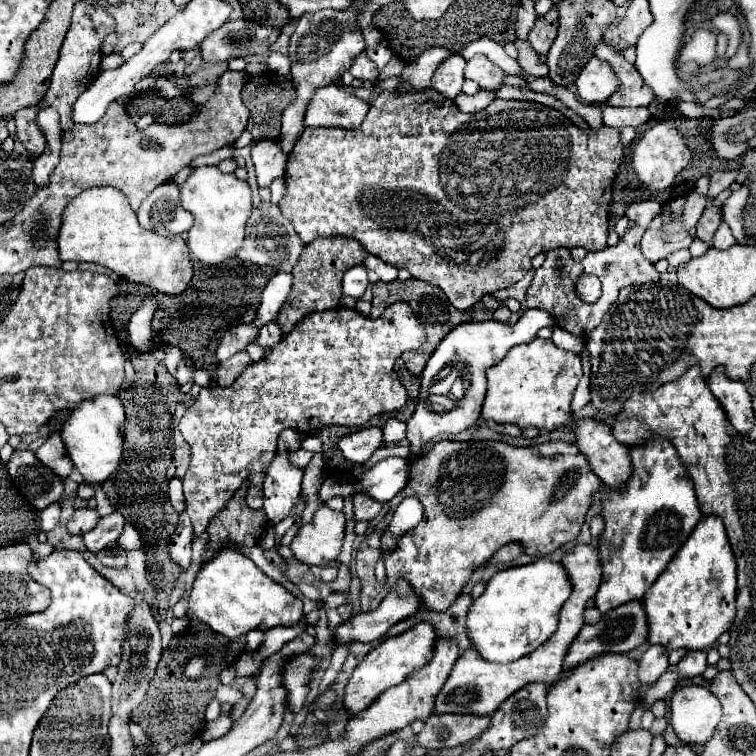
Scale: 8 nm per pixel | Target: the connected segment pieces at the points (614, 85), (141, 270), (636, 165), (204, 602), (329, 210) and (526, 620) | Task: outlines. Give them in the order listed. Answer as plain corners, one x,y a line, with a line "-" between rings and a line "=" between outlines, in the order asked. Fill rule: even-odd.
595,56
581,70
575,84
577,84
577,94
585,104
605,102
619,90
619,78
615,76
613,68
=
111,186
91,188
67,204
57,236
57,250
61,260
101,264
129,282
149,286
163,294
181,294
193,276
185,240
181,236
159,236
141,228
127,196
=
655,124
637,142
631,158
633,158
633,170
635,170
637,180
639,180
639,186
637,186
637,190
641,192
639,196
643,200
649,200
655,192
667,190
673,184
675,176
689,164
691,150
687,148
683,136
675,128
671,128
667,124
=
225,548
205,562
197,572
187,616
207,624
211,630
227,638
237,638
251,630
265,632
269,628
297,624
303,616
303,602
287,592
281,584
265,576
247,556
=
383,90
371,102
371,108
363,120
363,124
355,130
343,128
305,128
299,140
295,142
293,154
289,154
287,170
285,170
285,186
287,192
279,202
279,210
283,216
293,224
297,236
309,244
317,238
331,238
331,236
345,236
355,238
363,248
379,256
383,262
395,268
407,268
413,278
423,280
427,284
439,286
451,304
457,310
469,310
477,304
485,294
493,294
499,288
509,288
525,272
529,272
529,260
533,260
539,252
549,252
555,248
575,248
583,246
589,252
603,250
607,246
607,232
609,232
609,206
613,202
613,180
617,168
623,160
623,144
619,140
617,128
599,128
599,130
581,130
561,112
535,104
535,102
517,102
517,100
501,100
495,98
487,108
475,114
463,114
453,100
441,96
435,90
421,90
421,92
391,92
=
539,558
525,566
513,566
491,576
483,594
473,602
467,628
471,648
487,662
513,662
531,654
557,628
559,610
571,596
571,580
563,572
561,562

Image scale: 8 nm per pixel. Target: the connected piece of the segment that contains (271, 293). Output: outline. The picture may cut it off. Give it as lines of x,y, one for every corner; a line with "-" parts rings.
277,272
275,276
267,282
267,286
265,286
265,290
263,290
261,306
259,306
259,310
257,310
257,318
255,318
255,324
257,324
259,328
279,316
279,310
281,310
281,306
285,304
291,287
291,273

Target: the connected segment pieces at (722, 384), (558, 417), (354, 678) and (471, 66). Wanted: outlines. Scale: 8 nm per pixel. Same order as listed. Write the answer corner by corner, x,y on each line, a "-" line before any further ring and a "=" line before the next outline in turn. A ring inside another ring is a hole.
717,368
711,374
709,390
721,402
729,422
735,426
739,434
747,434
753,430
753,408
751,408
751,394
745,390
743,384
725,378
723,370
=
533,338
529,344
513,346
497,366
487,370
487,398
481,416
497,424
509,422
519,428
535,426
555,430
571,422
569,404
581,376
583,366
579,354
557,348
553,340
=
417,624
415,628
399,634
399,636
391,636
385,638
379,646
375,646
353,670
347,686
345,686
345,694
343,694
343,706
349,714
357,714
361,710
365,710
367,706
371,706
371,702
375,702
375,698
391,688
401,684
413,670
425,666
431,656
433,656
433,646
435,646
437,634
433,630
431,624
=
483,54
473,56
465,66
465,78
477,82
485,90
501,88
503,76
505,76
505,72
499,66
495,66
493,62
489,62
489,58
485,58

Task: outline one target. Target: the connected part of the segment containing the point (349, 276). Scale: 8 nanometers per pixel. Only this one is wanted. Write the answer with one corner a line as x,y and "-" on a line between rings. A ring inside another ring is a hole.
353,266
343,276
343,294
353,296
353,298
361,298
367,284
369,284
369,280
367,280
365,266

